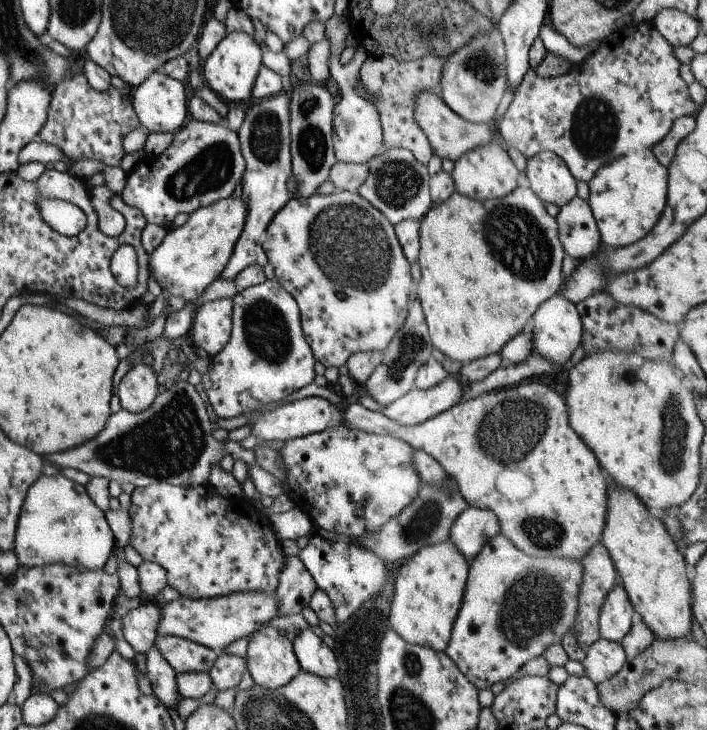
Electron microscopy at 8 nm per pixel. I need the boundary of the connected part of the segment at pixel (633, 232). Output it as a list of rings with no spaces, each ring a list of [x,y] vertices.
[[[650,149],[632,151],[629,155],[617,157],[609,164],[600,166],[589,179],[588,198],[591,214],[597,225],[601,244],[607,248],[626,247],[644,237],[657,222],[666,201],[667,169],[653,156]]]

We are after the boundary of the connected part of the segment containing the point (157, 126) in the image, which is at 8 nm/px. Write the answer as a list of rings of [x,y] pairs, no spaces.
[[[157,70],[149,74],[140,86],[129,90],[131,106],[140,128],[147,134],[175,134],[188,119],[185,85]]]

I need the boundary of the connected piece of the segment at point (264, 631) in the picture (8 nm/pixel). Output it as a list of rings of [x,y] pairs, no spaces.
[[[271,625],[261,627],[248,638],[243,658],[246,662],[246,671],[250,674],[249,680],[267,690],[286,685],[300,671],[292,642],[284,637],[284,632]]]

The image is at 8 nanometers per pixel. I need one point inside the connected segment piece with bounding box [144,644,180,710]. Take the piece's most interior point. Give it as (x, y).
(162, 680)

